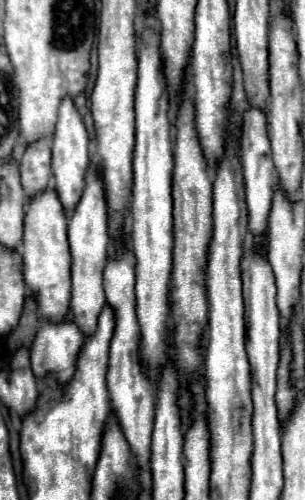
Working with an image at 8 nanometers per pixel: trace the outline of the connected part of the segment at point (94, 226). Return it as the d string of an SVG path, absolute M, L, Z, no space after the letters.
M90 170L86 176L86 190L82 194L82 200L74 212L74 216L68 220L68 244L72 254L72 318L76 318L76 326L80 326L80 332L90 338L96 332L96 322L100 316L100 310L106 304L104 288L102 288L102 272L108 258L108 210L106 210L106 198L100 176Z

